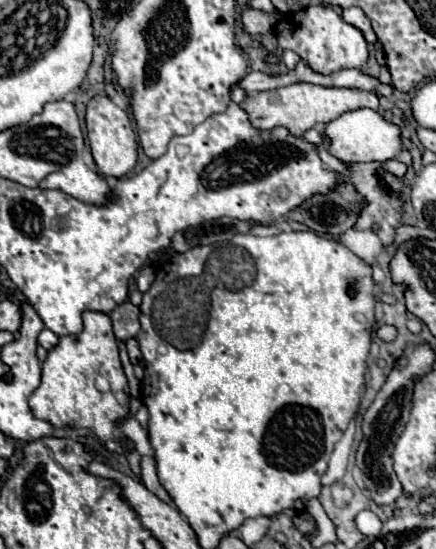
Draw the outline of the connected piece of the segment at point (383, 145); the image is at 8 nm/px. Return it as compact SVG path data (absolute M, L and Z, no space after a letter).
M356 109L356 111L348 111L344 115L340 115L338 119L326 123L324 137L330 139L330 153L334 157L338 157L340 161L346 163L368 163L368 161L388 161L398 157L398 153L402 151L402 135L400 135L400 127L386 121L384 115L380 115L374 109Z

